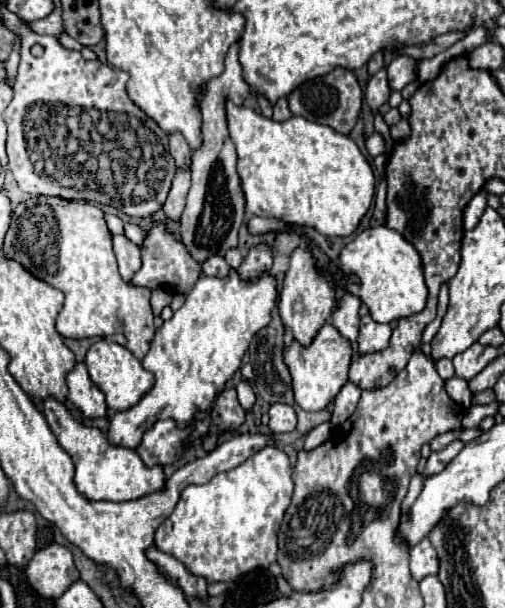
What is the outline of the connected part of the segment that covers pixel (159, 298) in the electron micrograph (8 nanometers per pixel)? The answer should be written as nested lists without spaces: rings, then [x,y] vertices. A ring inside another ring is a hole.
[[[153,289],[153,291],[151,291],[151,309],[153,309],[153,315],[155,315],[155,317],[161,315],[163,307],[171,305],[171,297],[173,297],[173,295],[171,295],[169,291],[165,291],[165,289]]]

